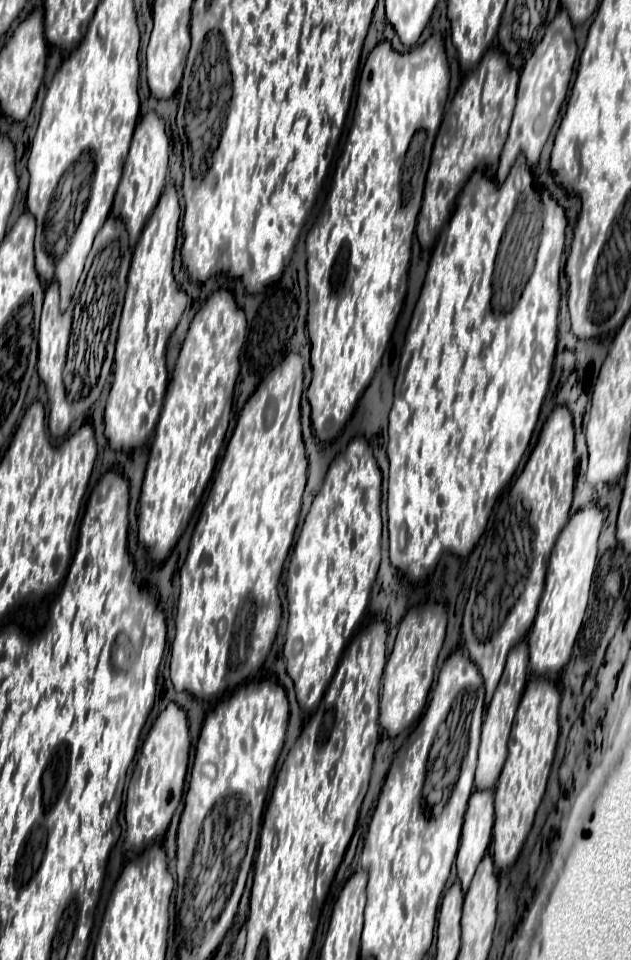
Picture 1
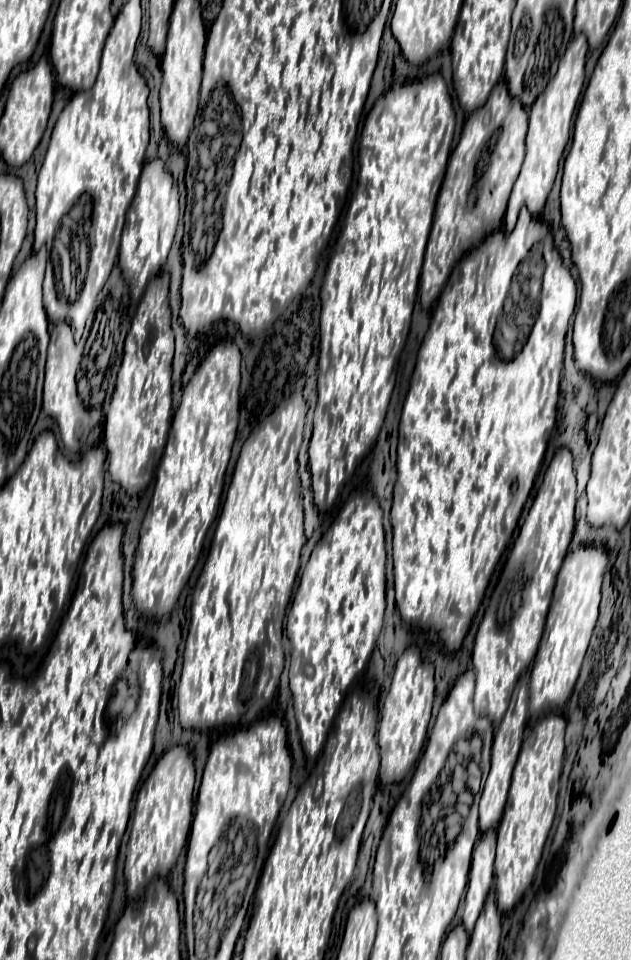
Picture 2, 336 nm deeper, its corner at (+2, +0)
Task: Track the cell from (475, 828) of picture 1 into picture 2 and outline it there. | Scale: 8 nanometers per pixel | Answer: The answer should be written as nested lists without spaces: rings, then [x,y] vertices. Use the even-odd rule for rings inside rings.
[[[489,829],[481,835],[479,845],[475,845],[475,857],[471,859],[471,877],[465,895],[463,925],[467,933],[473,931],[473,925],[483,909],[483,901],[493,883],[493,859],[495,859],[495,829]]]

